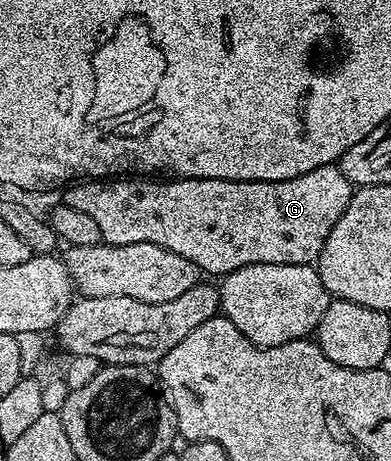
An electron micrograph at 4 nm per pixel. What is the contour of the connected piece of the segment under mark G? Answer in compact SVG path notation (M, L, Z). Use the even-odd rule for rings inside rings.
M333 164L314 168L314 172L306 172L306 176L294 176L294 180L277 182L235 182L221 178L177 177L171 180L153 180L148 176L80 180L63 191L62 202L85 216L91 216L98 223L98 232L102 232L104 244L158 244L158 248L166 248L170 252L178 252L178 256L186 256L186 260L194 263L205 275L225 276L244 265L315 263L326 244L326 236L330 236L330 228L334 228L342 212L346 212L353 193L352 182L346 180L339 165Z

